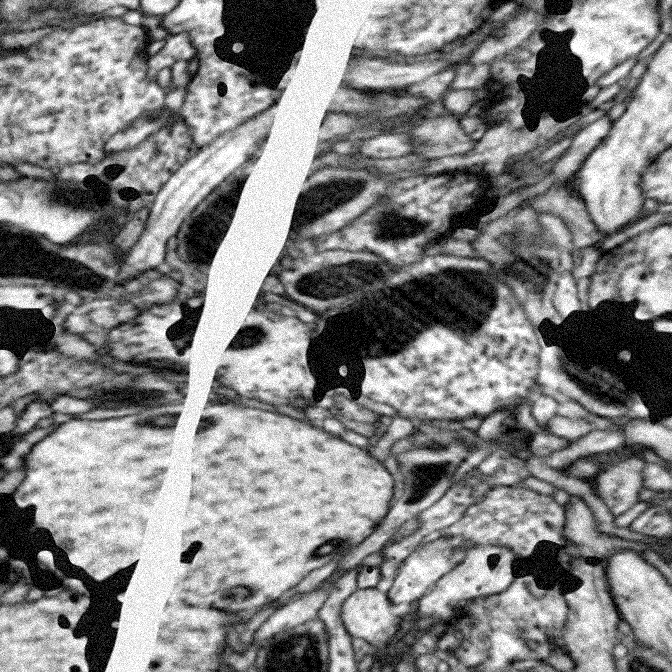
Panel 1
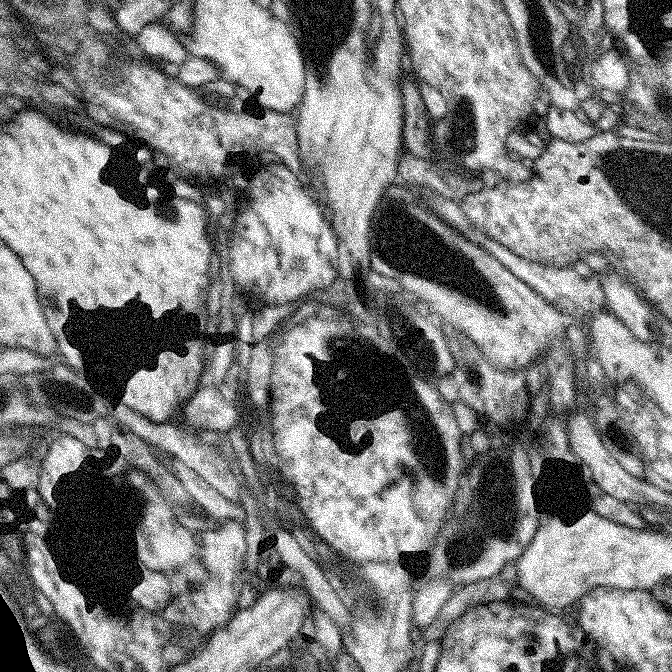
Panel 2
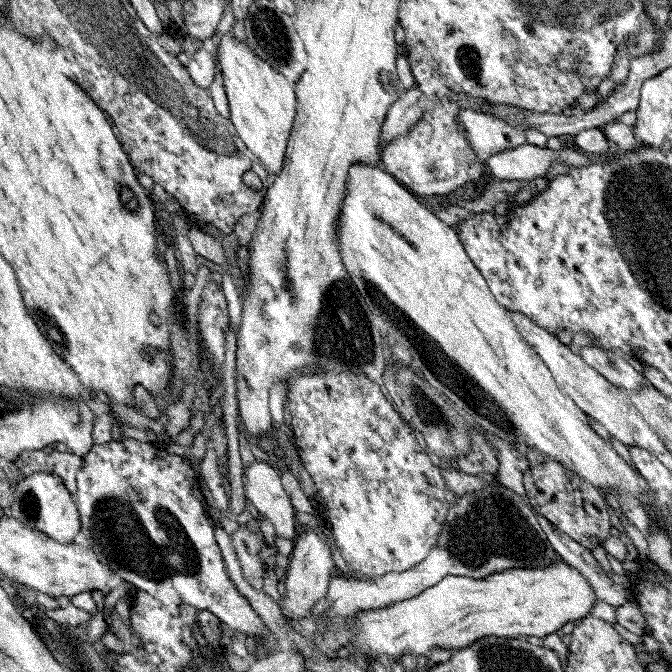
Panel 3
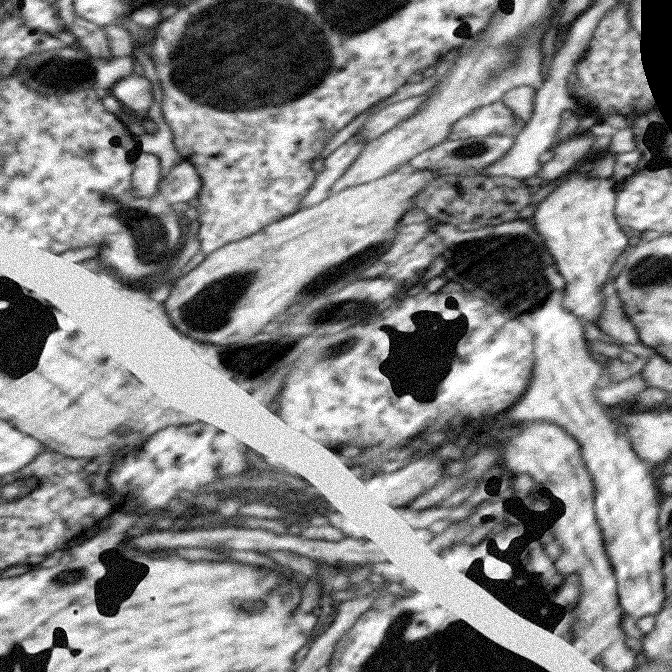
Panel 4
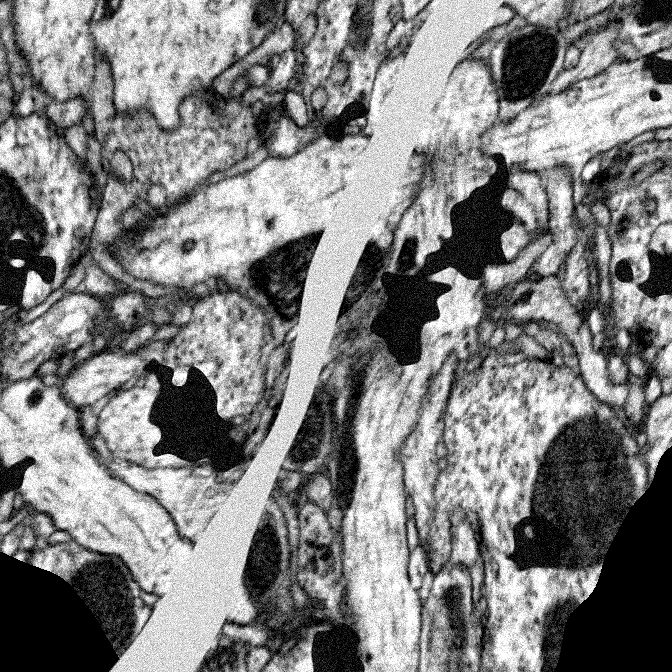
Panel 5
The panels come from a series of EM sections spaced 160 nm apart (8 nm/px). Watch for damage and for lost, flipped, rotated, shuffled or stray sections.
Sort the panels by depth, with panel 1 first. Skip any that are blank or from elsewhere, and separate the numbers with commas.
1, 2, 4, 3, 5

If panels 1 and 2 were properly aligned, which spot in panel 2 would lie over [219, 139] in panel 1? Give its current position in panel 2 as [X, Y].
[490, 227]

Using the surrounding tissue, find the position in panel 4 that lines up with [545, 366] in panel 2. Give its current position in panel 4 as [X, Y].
[383, 204]

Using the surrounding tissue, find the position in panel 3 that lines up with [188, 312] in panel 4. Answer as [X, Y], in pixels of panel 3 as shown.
[376, 217]

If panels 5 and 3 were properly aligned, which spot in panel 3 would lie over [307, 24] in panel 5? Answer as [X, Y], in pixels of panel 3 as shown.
[155, 165]

